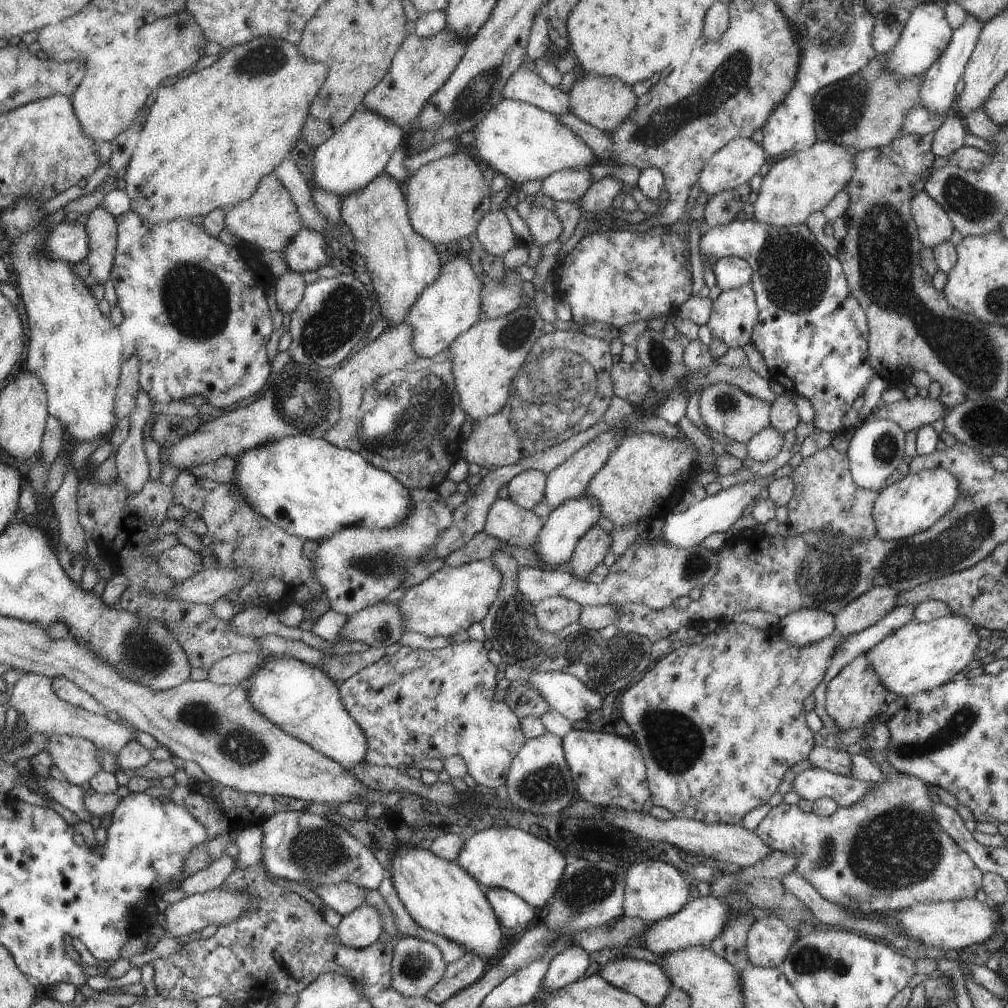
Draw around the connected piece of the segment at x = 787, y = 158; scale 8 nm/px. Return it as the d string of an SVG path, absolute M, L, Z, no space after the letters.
M817 140L814 143L814 145L810 147L810 149L806 149L803 151L798 151L795 153L781 156L780 158L777 159L777 161L771 164L769 168L769 172L767 172L767 174L763 176L761 186L759 186L759 189L757 190L758 192L757 200L753 202L753 216L752 217L749 216L748 218L749 219L752 218L754 222L762 223L763 225L766 225L766 226L775 226L775 227L787 227L790 225L805 223L806 219L810 217L812 213L815 213L816 211L821 211L822 208L834 197L834 195L840 190L842 190L842 187L846 185L849 178L851 178L853 174L853 169L854 169L854 166L853 166L854 154L855 152L849 150L849 148L847 147L841 147L834 143L820 142Z

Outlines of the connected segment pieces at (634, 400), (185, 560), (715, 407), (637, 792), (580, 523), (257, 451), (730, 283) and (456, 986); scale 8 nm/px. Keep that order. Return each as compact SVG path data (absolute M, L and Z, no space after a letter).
M638 361L615 363L610 370L613 394L630 405L641 405L650 391L646 369Z
M181 543L171 546L164 552L159 552L156 558L163 574L167 574L177 581L191 578L201 570L202 557L197 552L181 545Z
M715 382L702 390L699 398L699 415L710 432L723 434L727 439L741 444L746 444L762 429L770 427L769 403L723 382Z
M570 729L562 737L562 742L577 798L599 807L642 813L643 803L650 799L649 781L643 754L637 743L631 742L630 736Z
M579 496L567 500L557 506L544 518L543 527L537 532L536 540L531 546L535 552L541 571L555 571L560 565L567 565L573 557L575 546L578 541L598 522L600 518L600 507L598 503L587 496Z
M294 435L286 437L276 442L269 442L261 447L249 448L245 452L241 452L235 458L235 470L233 470L233 484L239 488L239 492L243 495L243 500L252 506L259 515L270 520L274 526L281 527L286 534L294 535L295 537L305 540L323 541L335 535L335 532L340 532L343 528L349 526L366 527L370 530L385 531L401 525L410 514L414 503L409 499L409 490L403 487L393 475L386 471L375 469L370 463L367 463L357 452L349 451L348 449L341 449L326 442L323 438L312 438L310 435Z
M722 257L713 266L715 283L721 289L735 289L751 283L754 270L745 260L738 257Z
M464 953L460 958L457 958L454 962L447 963L444 969L444 976L425 994L425 999L433 1002L435 1005L439 1005L441 1002L446 1001L456 993L467 989L469 986L474 985L479 978L487 970L487 963L477 955Z

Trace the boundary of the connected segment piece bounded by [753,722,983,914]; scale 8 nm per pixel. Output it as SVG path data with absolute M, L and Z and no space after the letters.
M885 722L876 723L873 727L873 731L866 737L859 740L861 746L870 750L870 762L877 766L881 773L884 774L885 780L881 783L873 783L874 788L871 793L868 793L864 798L861 798L858 802L855 802L849 807L839 807L831 817L821 817L815 815L812 812L805 813L799 809L799 806L795 804L789 805L781 802L777 806L771 808L765 817L755 826L754 834L757 834L759 838L766 842L773 851L780 851L783 853L791 854L798 858L798 864L792 871L795 875L803 878L806 882L809 882L817 891L818 894L825 898L825 900L833 902L834 904L847 906L847 908L859 908L863 913L865 912L877 912L890 913L891 910L905 909L912 905L919 903L933 903L940 901L961 901L961 900L972 900L975 899L975 894L979 889L982 889L982 872L974 866L973 860L937 823L934 822L933 814L931 814L931 802L927 798L927 788L925 784L921 784L917 778L911 777L910 775L903 775L894 770L893 767L886 762L885 748L890 740L889 728Z

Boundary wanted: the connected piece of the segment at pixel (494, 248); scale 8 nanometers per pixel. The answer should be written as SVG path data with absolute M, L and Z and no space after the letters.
M502 207L487 212L478 222L475 234L483 249L493 256L501 257L516 245L516 237Z

